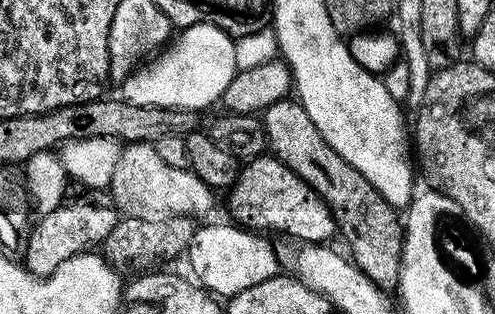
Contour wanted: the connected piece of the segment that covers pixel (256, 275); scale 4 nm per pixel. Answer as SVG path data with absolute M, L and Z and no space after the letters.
M230 224L197 227L186 251L186 259L188 258L188 264L192 267L191 275L207 291L220 298L237 296L242 290L250 290L250 286L258 286L258 282L266 282L266 278L281 271L270 241L263 240L260 237L263 235L255 231L242 226L236 227L240 228L234 228Z

